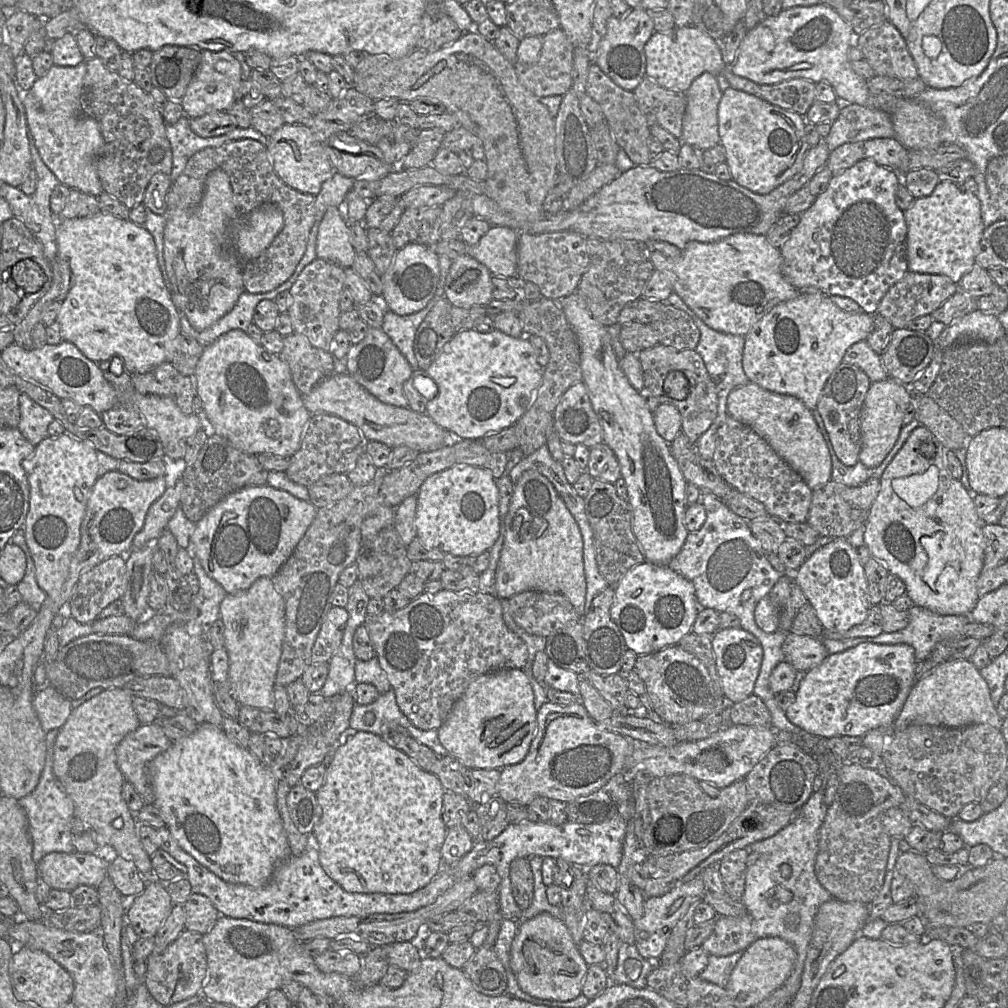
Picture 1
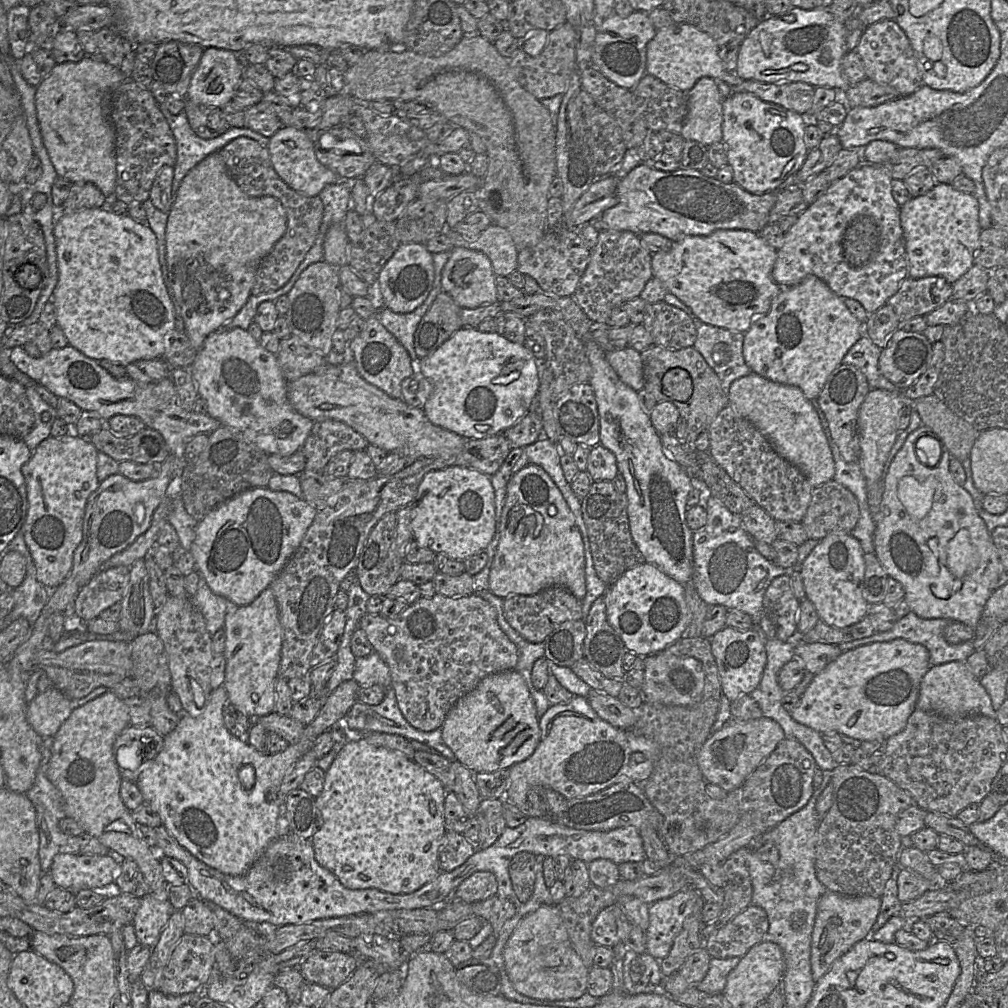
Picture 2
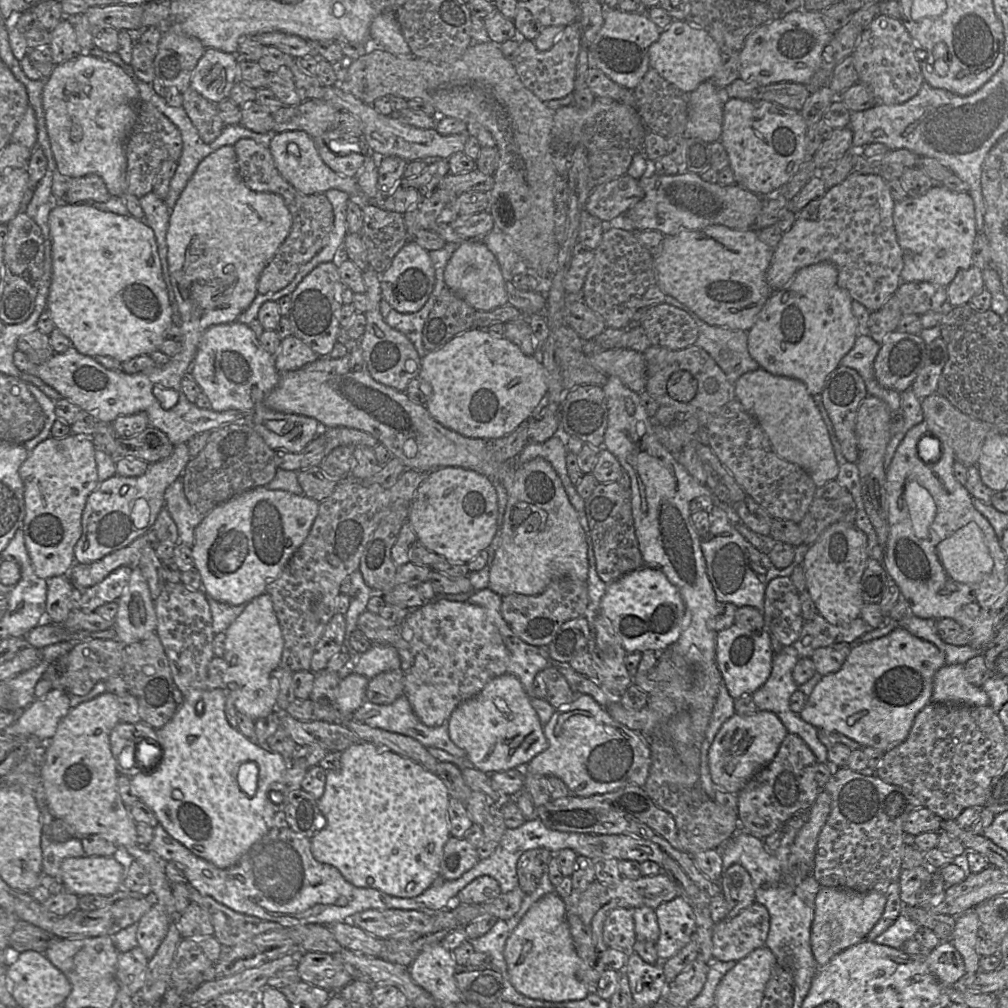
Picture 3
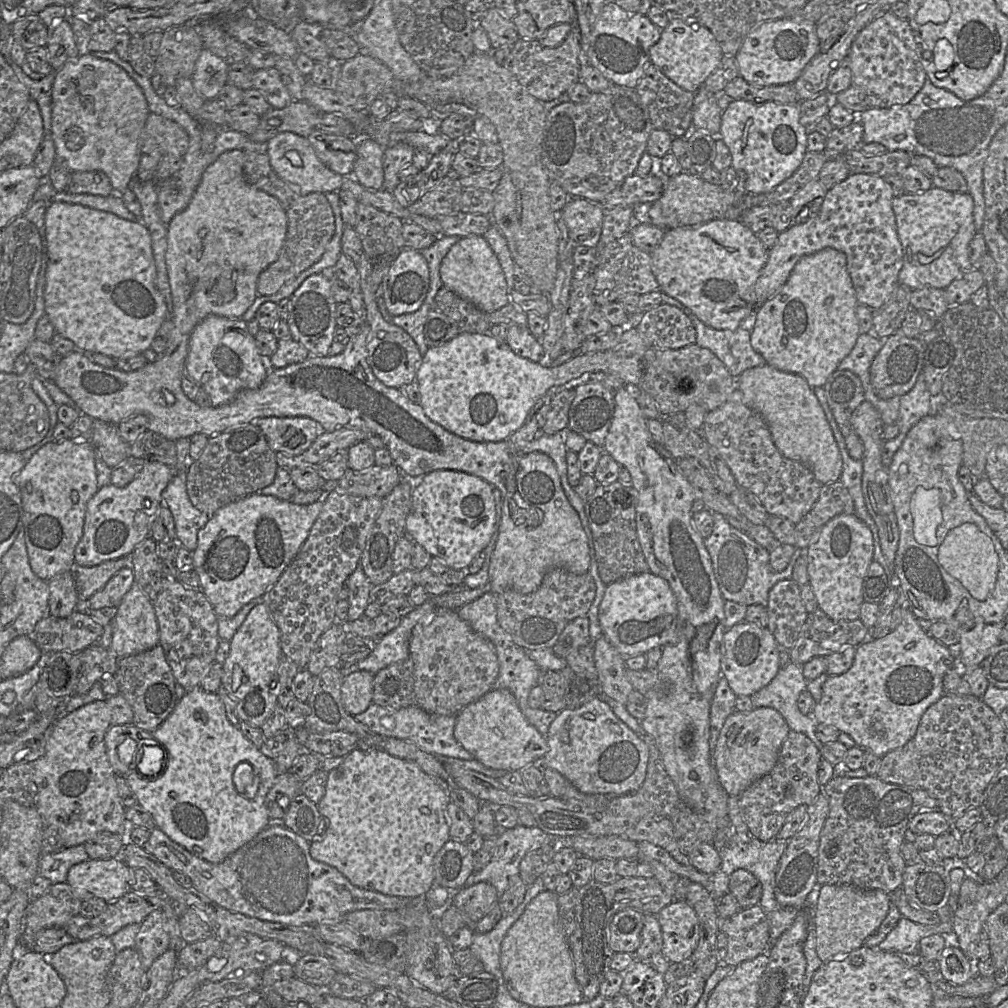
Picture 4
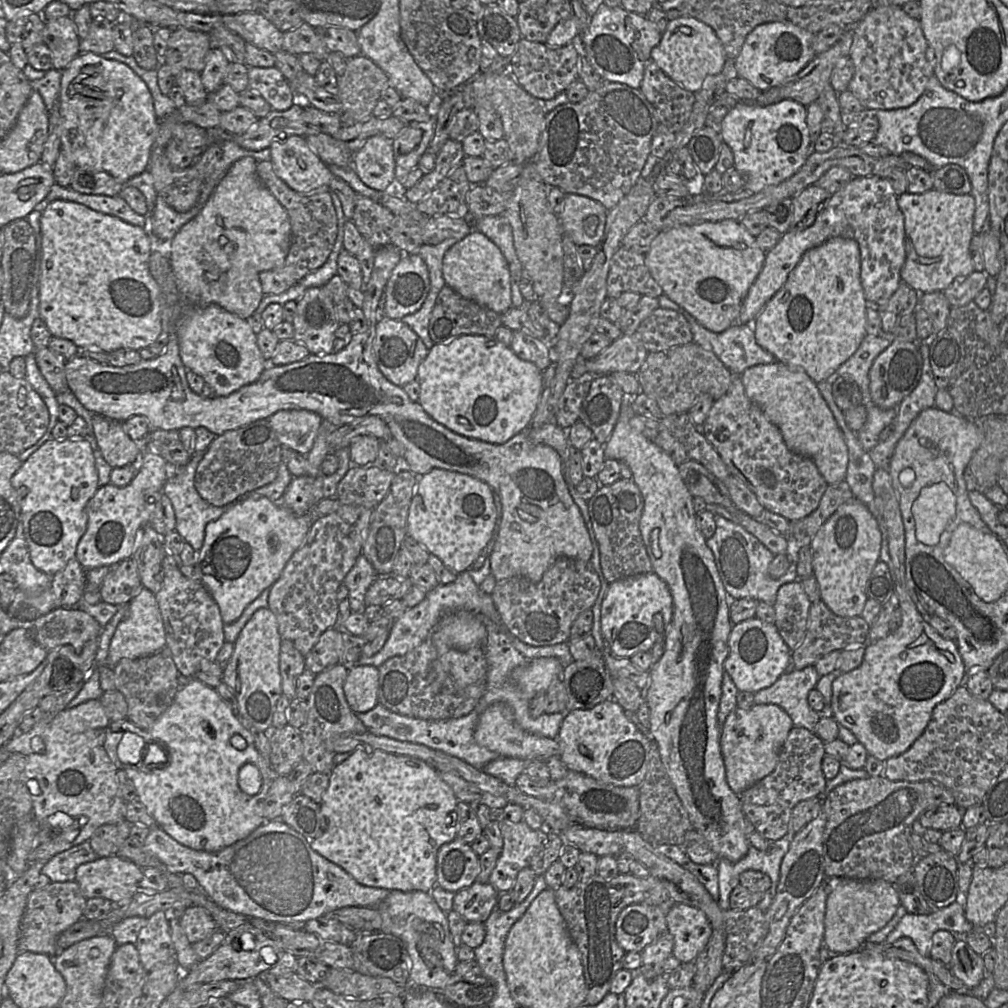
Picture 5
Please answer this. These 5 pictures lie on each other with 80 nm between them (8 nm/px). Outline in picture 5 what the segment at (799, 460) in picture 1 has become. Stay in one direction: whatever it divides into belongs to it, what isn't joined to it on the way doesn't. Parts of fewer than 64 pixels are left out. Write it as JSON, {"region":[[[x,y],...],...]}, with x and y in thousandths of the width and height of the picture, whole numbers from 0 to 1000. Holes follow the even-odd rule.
{"region":[[[775,359],[753,361],[740,366],[735,376],[740,392],[773,425],[784,447],[805,454],[820,480],[838,475],[842,451],[836,429],[811,380],[796,365]]]}

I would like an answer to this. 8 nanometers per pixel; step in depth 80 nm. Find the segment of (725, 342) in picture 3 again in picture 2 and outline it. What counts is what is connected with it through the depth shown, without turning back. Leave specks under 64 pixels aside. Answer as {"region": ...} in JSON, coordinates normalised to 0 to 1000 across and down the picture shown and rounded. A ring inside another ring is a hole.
{"region":[[[663,290],[661,292],[659,300],[678,308],[686,314],[691,327],[691,336],[688,343],[693,350],[695,350],[701,361],[712,372],[718,389],[723,390],[724,383],[731,376],[747,370],[740,361],[737,353],[739,330],[725,328],[698,320],[688,311],[685,305],[681,304],[667,291]]]}

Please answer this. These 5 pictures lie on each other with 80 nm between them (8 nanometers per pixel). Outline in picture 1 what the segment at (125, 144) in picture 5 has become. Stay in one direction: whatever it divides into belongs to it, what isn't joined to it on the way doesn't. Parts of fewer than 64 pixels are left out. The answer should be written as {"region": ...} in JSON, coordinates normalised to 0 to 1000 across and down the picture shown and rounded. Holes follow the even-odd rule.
{"region":[[[84,62],[74,66],[56,65],[54,63],[45,74],[37,77],[30,89],[23,91],[23,104],[28,130],[39,154],[58,180],[69,188],[97,194],[102,187],[96,172],[95,157],[102,144],[102,136],[97,121],[86,115],[80,107],[80,96],[84,90],[84,75]]]}

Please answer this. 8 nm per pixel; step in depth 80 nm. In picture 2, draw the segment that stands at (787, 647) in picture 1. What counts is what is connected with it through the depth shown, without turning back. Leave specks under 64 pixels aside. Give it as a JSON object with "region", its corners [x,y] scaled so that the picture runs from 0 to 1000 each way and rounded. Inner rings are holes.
{"region":[[[815,637],[789,638],[789,653],[797,657],[800,666],[811,669],[835,647],[829,639]]]}

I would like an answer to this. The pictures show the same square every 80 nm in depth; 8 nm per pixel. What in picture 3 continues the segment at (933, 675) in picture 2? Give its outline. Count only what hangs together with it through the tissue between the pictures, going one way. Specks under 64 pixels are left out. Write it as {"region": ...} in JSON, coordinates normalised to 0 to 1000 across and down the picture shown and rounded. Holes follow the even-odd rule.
{"region":[[[938,659],[928,668],[924,696],[982,699],[982,693],[975,684],[959,676],[954,659]]]}

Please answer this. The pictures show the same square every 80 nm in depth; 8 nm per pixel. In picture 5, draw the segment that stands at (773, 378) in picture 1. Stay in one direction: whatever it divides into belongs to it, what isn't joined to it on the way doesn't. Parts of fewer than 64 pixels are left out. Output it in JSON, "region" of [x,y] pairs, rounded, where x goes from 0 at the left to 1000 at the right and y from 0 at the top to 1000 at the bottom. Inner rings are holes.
{"region":[[[826,235],[801,248],[783,271],[776,286],[759,302],[748,317],[749,336],[772,359],[796,365],[811,381],[821,377],[851,346],[860,332],[861,300],[853,277],[853,247],[847,237]]]}

